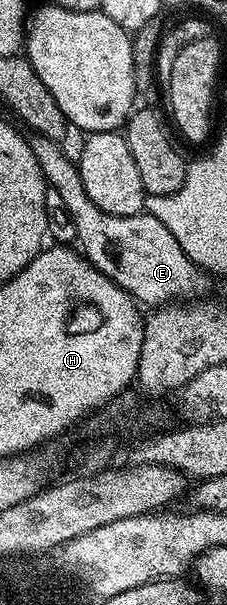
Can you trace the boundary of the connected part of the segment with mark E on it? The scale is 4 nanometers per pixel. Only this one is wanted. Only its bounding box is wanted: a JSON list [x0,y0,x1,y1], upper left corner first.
[29,135,210,310]

